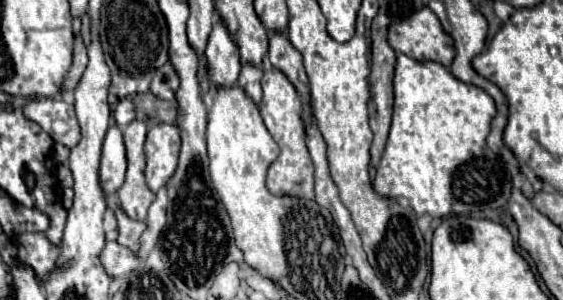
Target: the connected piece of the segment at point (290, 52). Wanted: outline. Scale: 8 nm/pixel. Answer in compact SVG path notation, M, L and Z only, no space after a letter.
M273 33L269 39L269 61L273 63L273 67L277 67L279 71L283 71L287 75L287 79L295 85L295 89L299 91L301 99L303 99L303 121L309 121L309 79L303 67L303 57L299 55L299 51L291 45L291 41L287 39L287 33Z

